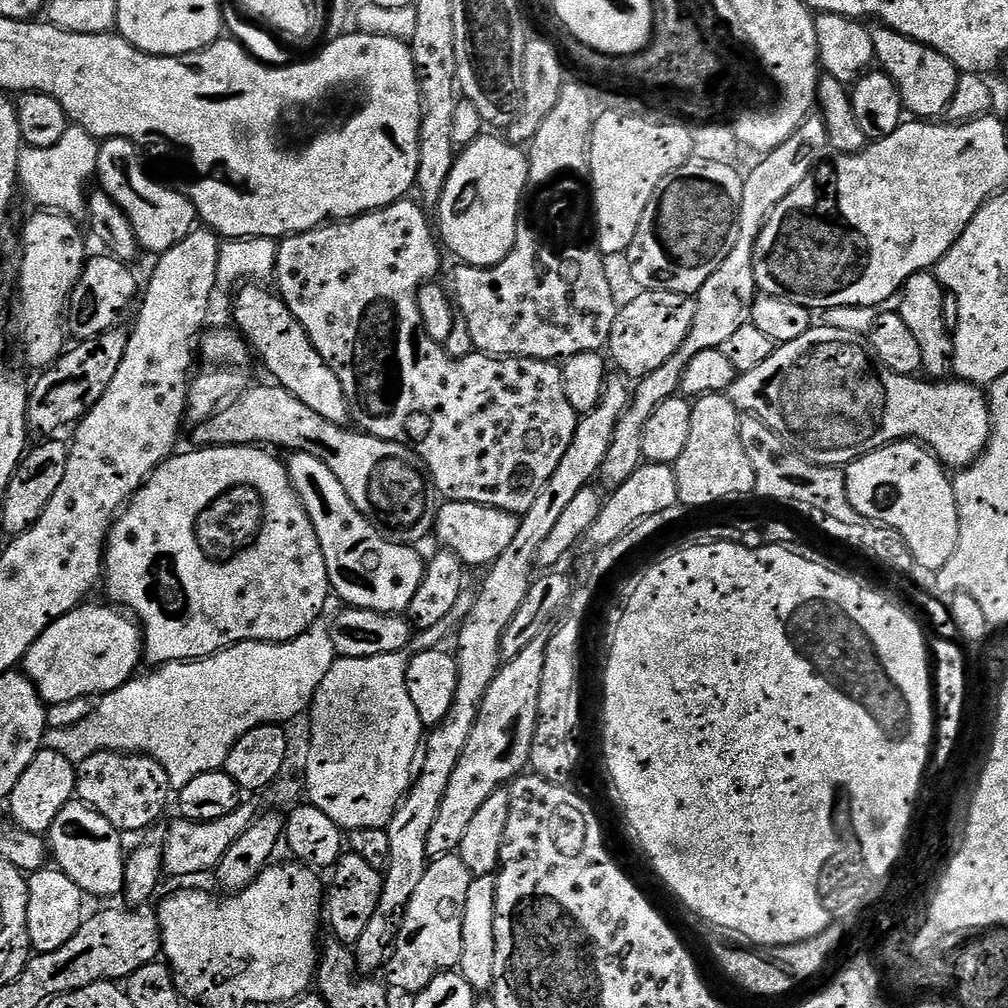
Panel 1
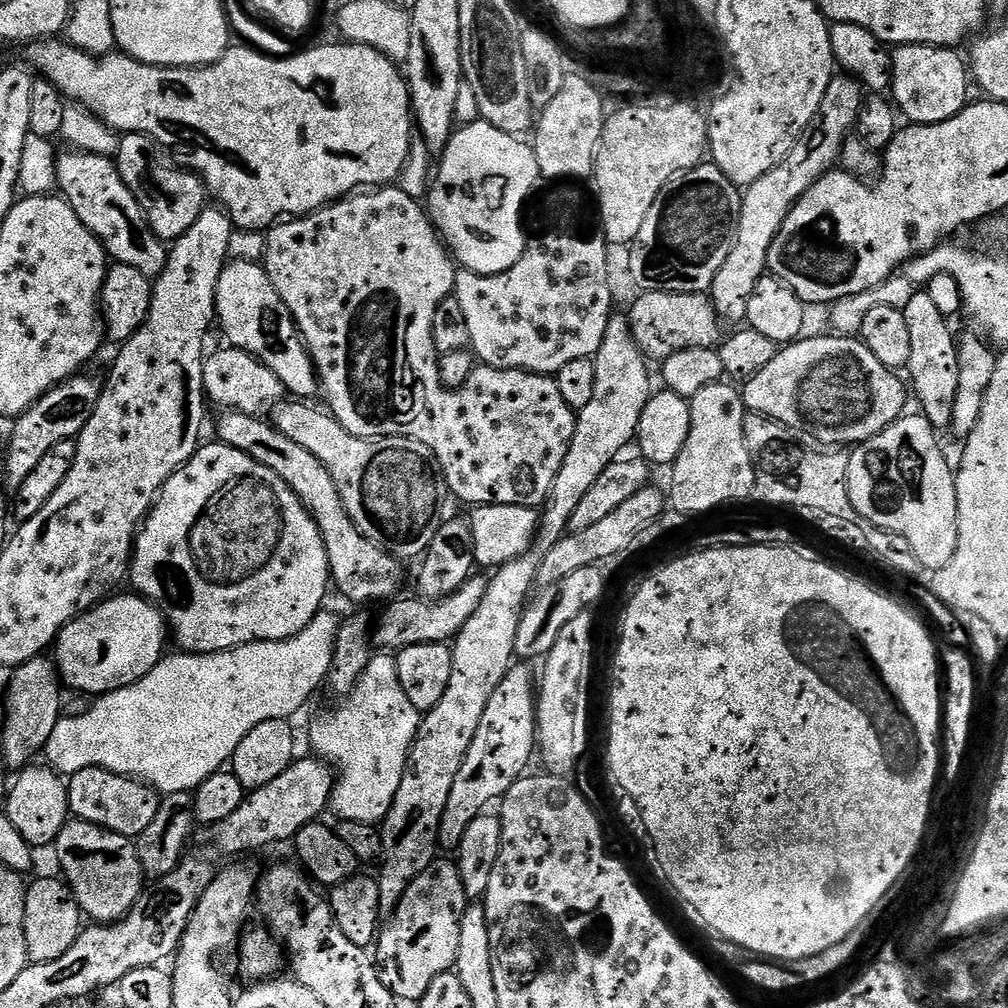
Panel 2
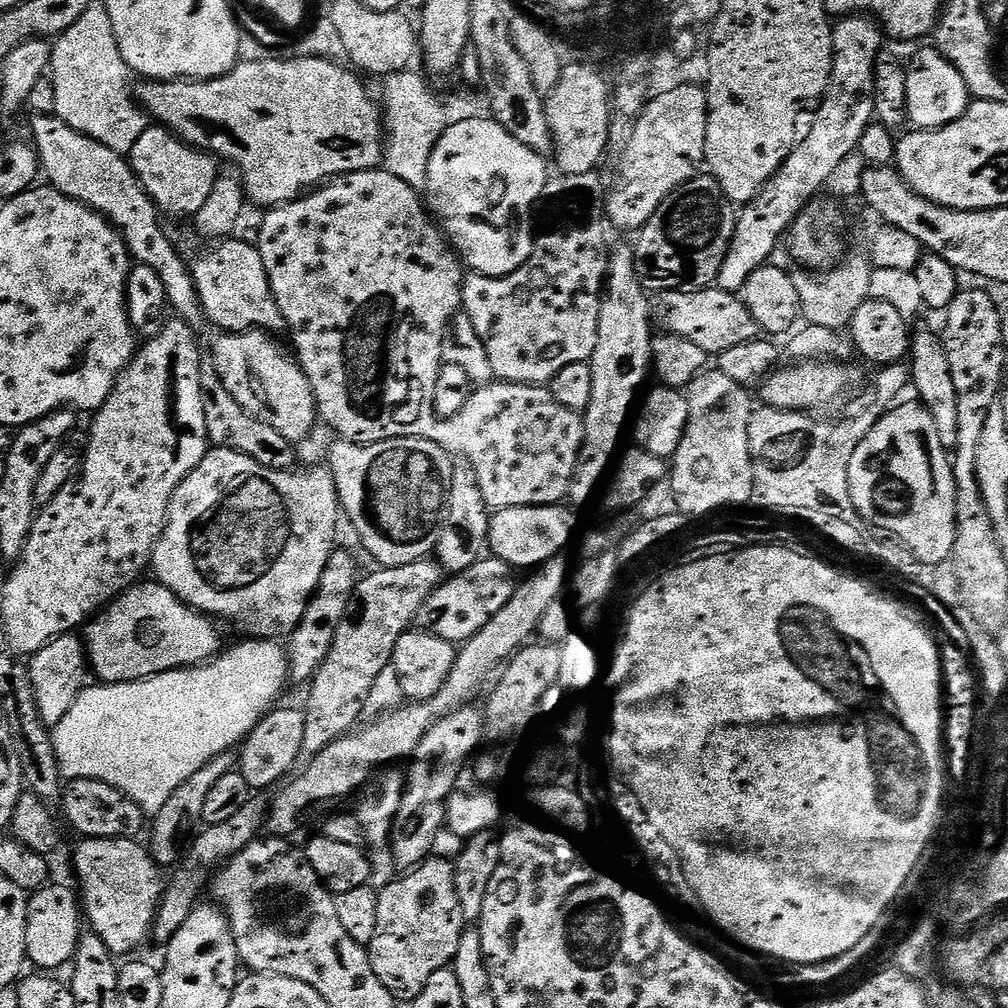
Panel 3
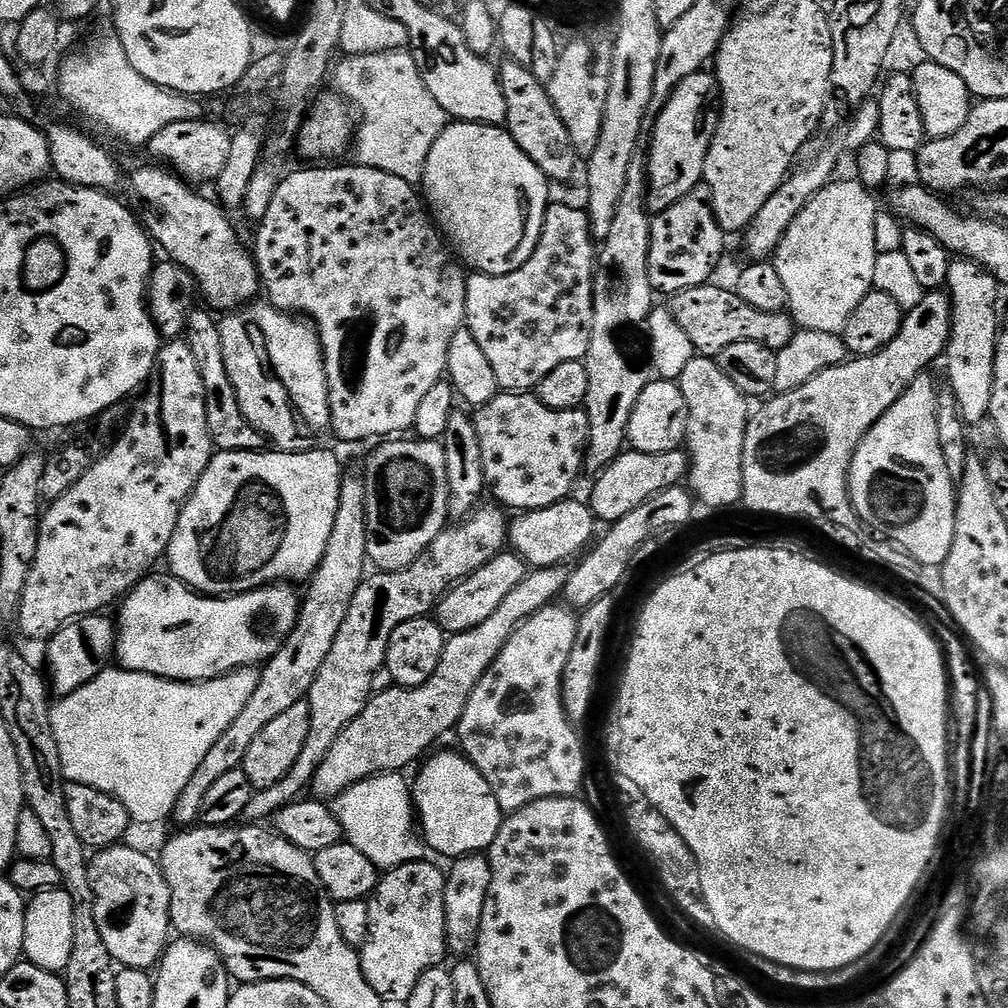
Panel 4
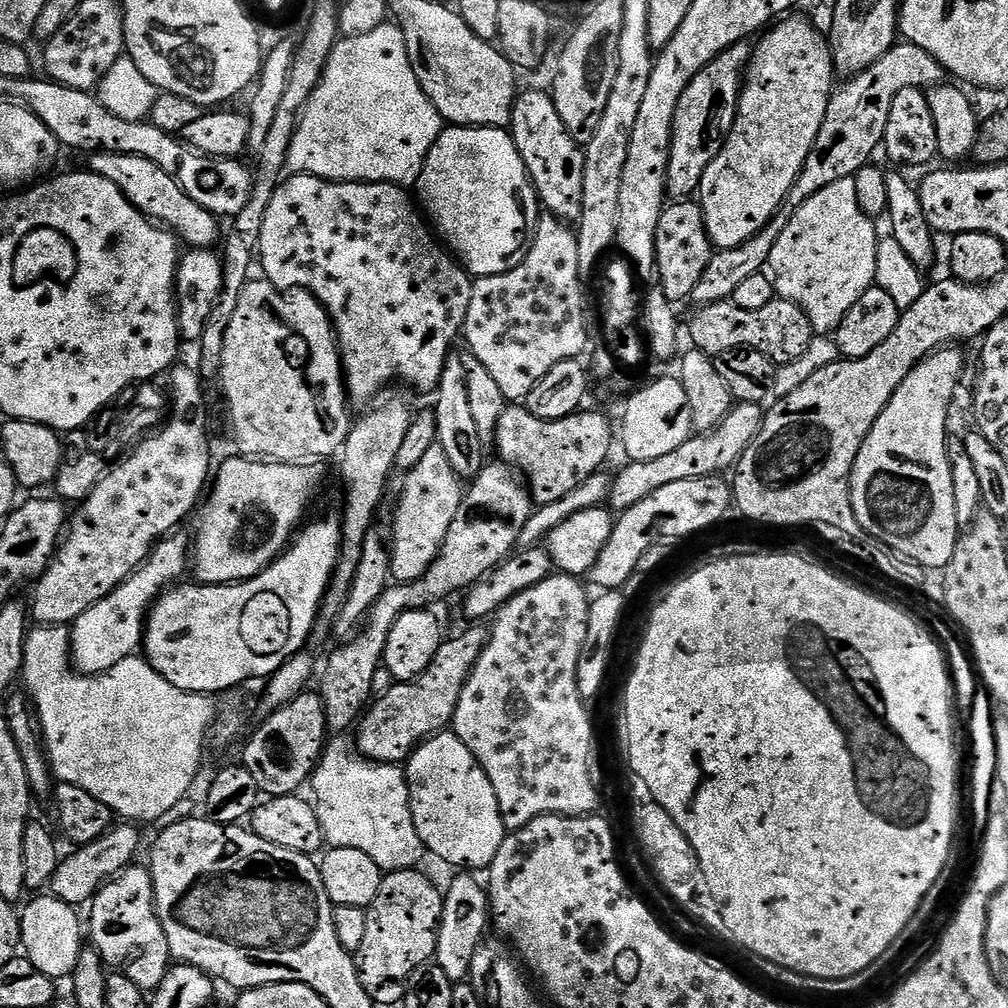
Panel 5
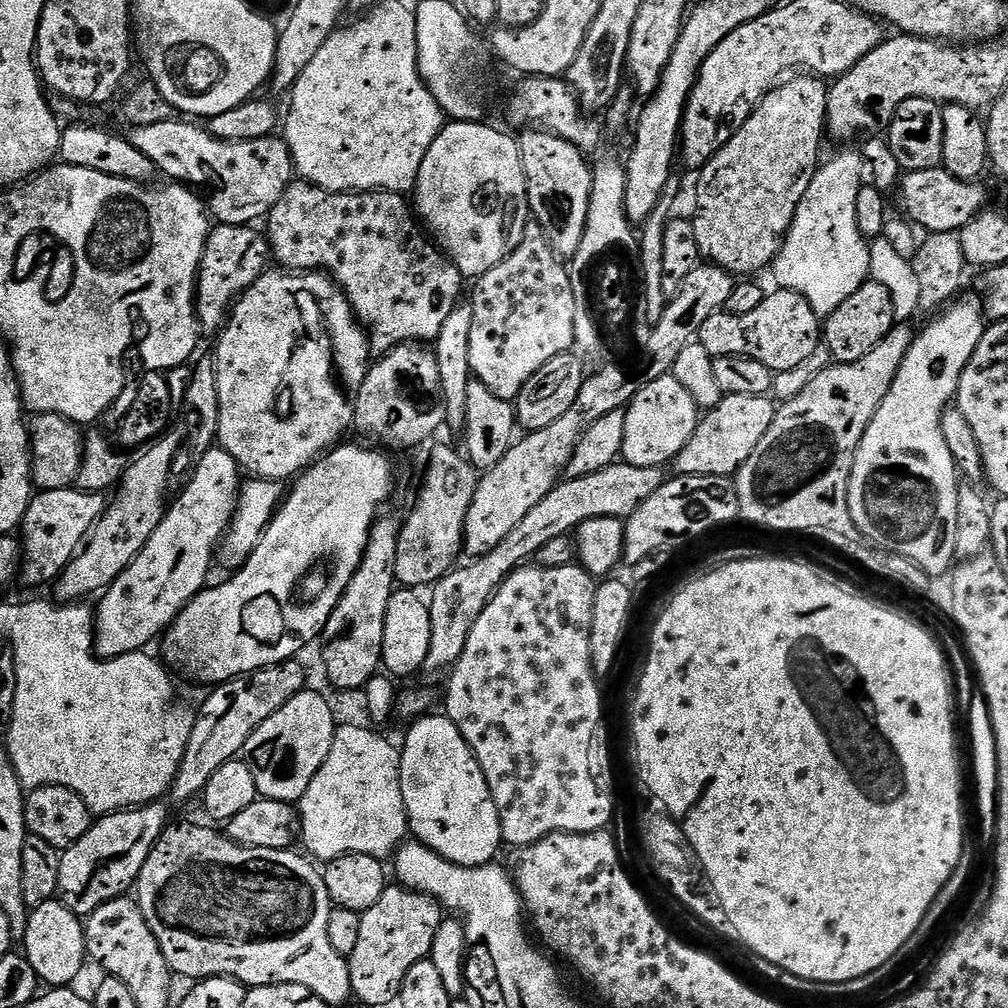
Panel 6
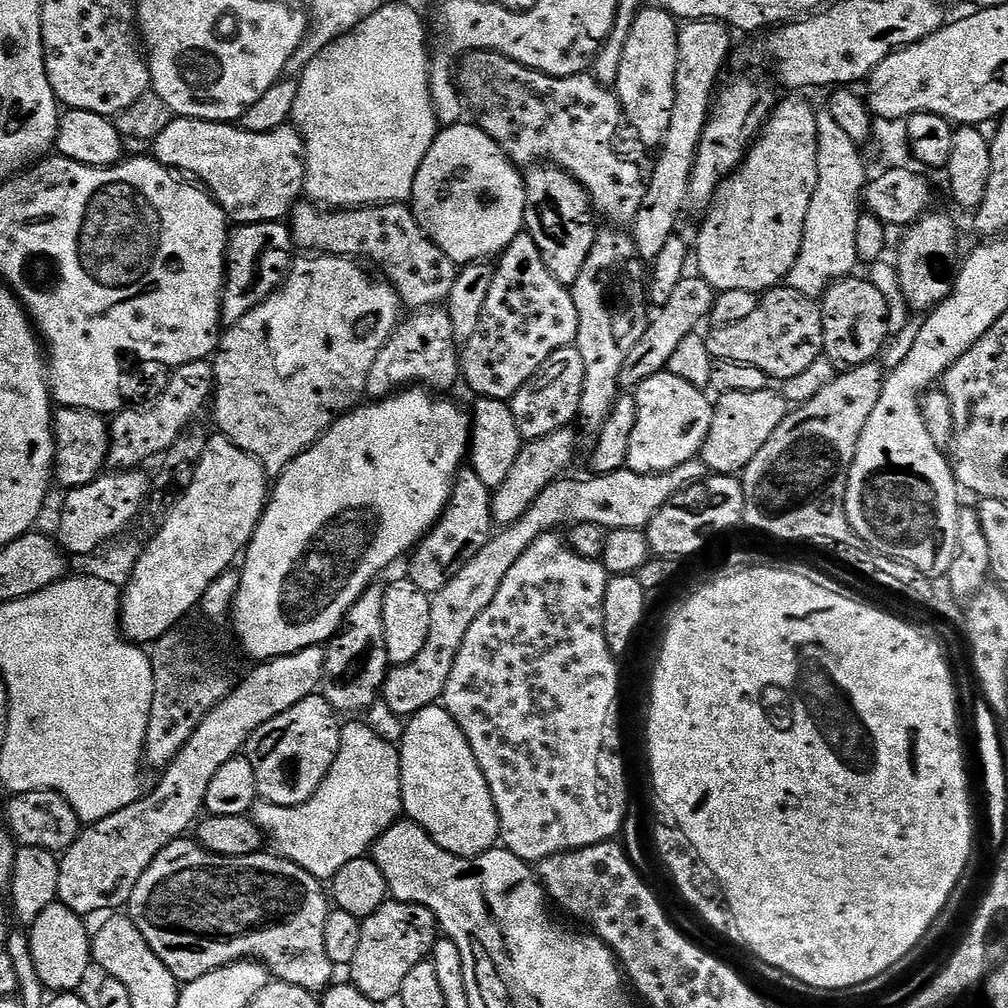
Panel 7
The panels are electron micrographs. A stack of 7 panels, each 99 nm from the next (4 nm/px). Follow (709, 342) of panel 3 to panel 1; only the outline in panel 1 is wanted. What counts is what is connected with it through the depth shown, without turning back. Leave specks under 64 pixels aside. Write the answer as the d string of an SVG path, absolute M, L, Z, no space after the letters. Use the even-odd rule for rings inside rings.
M640 290L635 294L637 296L629 304L619 305L614 326L610 326L610 338L606 345L607 355L615 371L617 368L618 371L625 372L620 374L632 382L646 378L646 374L654 374L658 366L666 366L666 362L674 358L678 346L682 346L686 334L690 332L696 309L695 299L682 294L662 290Z

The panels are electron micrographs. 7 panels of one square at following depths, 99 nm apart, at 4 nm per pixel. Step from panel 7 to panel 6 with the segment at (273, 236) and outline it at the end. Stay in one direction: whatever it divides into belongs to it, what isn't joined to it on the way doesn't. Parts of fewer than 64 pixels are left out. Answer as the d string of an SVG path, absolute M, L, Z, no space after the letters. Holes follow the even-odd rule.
M217 223L209 231L200 273L196 275L196 317L200 319L201 333L223 332L237 299L269 271L272 248L268 245L267 235L258 229L246 224Z

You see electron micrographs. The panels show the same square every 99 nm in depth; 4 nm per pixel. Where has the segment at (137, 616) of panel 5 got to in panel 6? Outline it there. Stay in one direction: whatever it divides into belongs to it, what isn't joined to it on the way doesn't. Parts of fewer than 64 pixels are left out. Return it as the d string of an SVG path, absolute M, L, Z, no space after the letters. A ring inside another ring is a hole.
M214 446L210 450L206 450L206 454L202 454L202 462L198 462L196 471L192 473L192 479L183 485L181 492L184 493L182 493L176 501L174 501L175 499L171 501L170 507L164 513L162 522L158 522L158 530L154 530L154 534L150 534L146 546L142 546L142 550L136 555L134 562L130 562L130 566L126 566L124 573L99 597L99 600L101 599L100 605L95 605L94 608L94 615L96 617L96 643L94 647L97 656L105 660L113 660L115 656L125 656L131 652L139 652L147 649L149 647L147 644L150 643L151 640L159 641L164 633L167 632L169 626L174 622L174 618L178 618L180 611L182 611L199 592L204 591L206 585L209 583L208 571L212 568L212 560L214 564L214 557L217 555L220 540L232 524L232 515L236 512L236 499L240 496L241 487L242 469L239 464L234 462L234 458L230 458L228 451L219 446Z

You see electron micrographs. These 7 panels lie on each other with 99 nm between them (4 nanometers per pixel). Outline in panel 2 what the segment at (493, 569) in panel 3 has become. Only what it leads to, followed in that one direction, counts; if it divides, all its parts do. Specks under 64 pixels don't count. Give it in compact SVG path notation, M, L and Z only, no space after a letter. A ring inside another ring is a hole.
M473 574L468 577L458 591L441 600L416 600L393 599L387 603L384 613L374 620L374 627L370 632L370 640L377 649L387 650L395 654L406 646L418 646L419 644L443 644L451 641L466 626L470 614L478 610L478 602L482 602L482 594L486 594L488 580ZM380 647L380 648L379 648ZM389 648L389 649L388 649Z

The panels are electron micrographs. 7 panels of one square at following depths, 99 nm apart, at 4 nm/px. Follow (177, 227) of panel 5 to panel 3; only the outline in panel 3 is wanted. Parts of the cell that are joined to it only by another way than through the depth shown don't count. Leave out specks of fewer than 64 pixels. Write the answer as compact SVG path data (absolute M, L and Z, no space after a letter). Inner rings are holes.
M235 238L225 239L212 246L209 252L202 253L196 261L192 260L190 269L209 325L217 324L225 333L263 330L276 334L279 328L281 331L278 304L270 290L266 266L262 266L256 244L247 244Z

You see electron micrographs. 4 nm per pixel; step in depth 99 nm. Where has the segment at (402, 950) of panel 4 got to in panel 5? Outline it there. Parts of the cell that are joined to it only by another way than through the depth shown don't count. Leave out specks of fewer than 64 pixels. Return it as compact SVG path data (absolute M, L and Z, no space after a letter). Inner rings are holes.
M415 868L387 873L382 886L378 886L378 898L374 898L374 902L366 909L366 935L362 946L354 954L354 959L358 974L362 978L362 986L366 986L366 994L370 994L370 998L378 1006L399 1005L404 999L408 976L414 974L418 966L429 963L436 955L444 892L436 889L435 882L422 873L423 871Z

